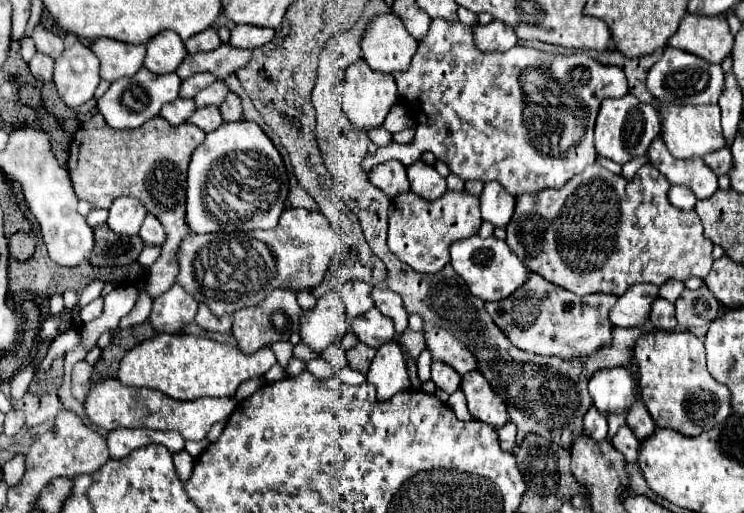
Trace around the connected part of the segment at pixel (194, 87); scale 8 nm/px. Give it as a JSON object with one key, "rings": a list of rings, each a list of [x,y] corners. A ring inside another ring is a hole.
{"rings":[[[201,72],[201,74],[195,74],[187,80],[183,80],[181,90],[179,90],[179,98],[193,98],[199,90],[207,88],[213,80],[217,80],[217,76],[209,74],[209,72]]]}

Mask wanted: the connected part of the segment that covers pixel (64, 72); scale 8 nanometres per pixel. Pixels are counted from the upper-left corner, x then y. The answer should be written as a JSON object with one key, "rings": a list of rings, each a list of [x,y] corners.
{"rings":[[[79,40],[67,46],[63,56],[55,62],[53,86],[69,108],[77,108],[91,100],[99,80],[97,56]]]}

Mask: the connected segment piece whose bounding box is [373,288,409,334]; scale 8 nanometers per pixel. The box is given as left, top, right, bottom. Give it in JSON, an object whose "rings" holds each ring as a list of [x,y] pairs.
{"rings":[[[375,288],[375,290],[373,290],[373,300],[375,300],[375,306],[377,306],[387,318],[393,320],[395,330],[397,330],[399,334],[403,334],[403,332],[407,330],[407,318],[409,318],[409,314],[407,314],[407,310],[405,310],[405,306],[403,306],[403,302],[401,302],[401,296],[395,294],[395,292],[389,290],[389,288]]]}

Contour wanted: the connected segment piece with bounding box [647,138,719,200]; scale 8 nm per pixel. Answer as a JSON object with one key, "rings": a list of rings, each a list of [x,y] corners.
{"rings":[[[655,138],[653,146],[649,146],[647,158],[649,164],[653,164],[669,180],[669,184],[681,184],[691,188],[699,200],[709,198],[719,188],[717,176],[709,170],[703,158],[673,158],[661,138]]]}

